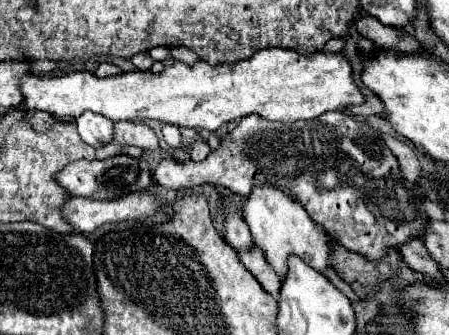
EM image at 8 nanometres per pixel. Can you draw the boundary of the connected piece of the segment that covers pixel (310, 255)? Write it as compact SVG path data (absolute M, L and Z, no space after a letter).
M261 186L261 188L253 190L253 194L245 200L243 212L245 212L245 222L251 228L255 246L259 246L265 252L265 258L269 260L271 268L281 278L287 276L289 256L303 258L311 268L315 268L321 274L325 274L327 270L333 268L331 266L331 242L329 242L327 234L321 230L321 226L317 226L311 220L307 210L291 196L283 194L281 190L277 190L273 186Z

